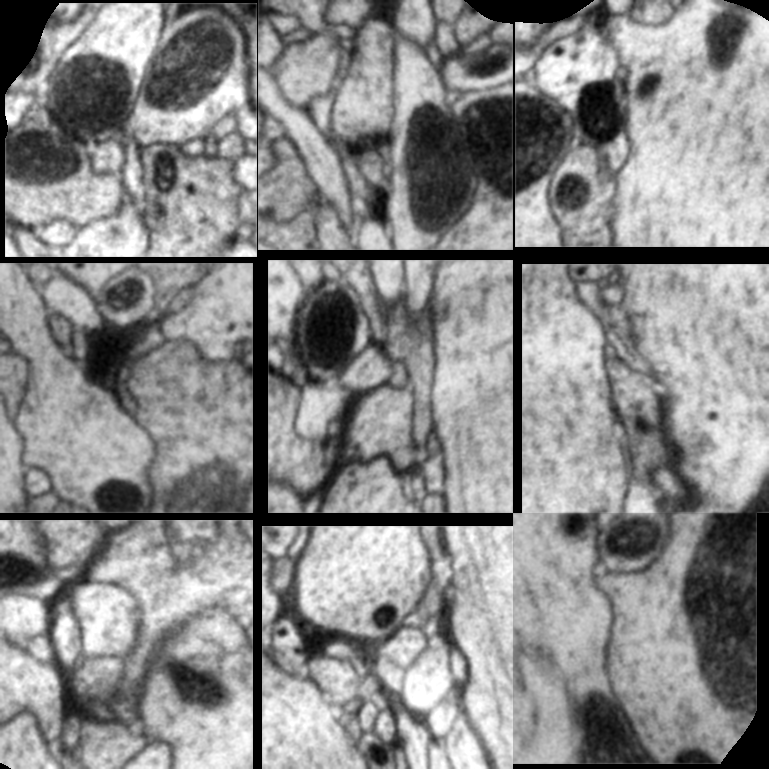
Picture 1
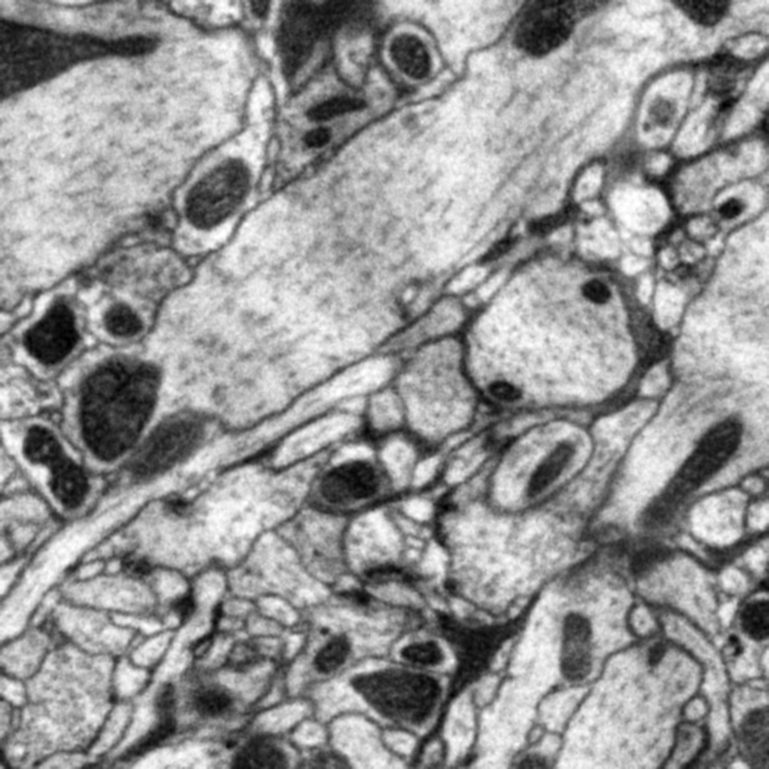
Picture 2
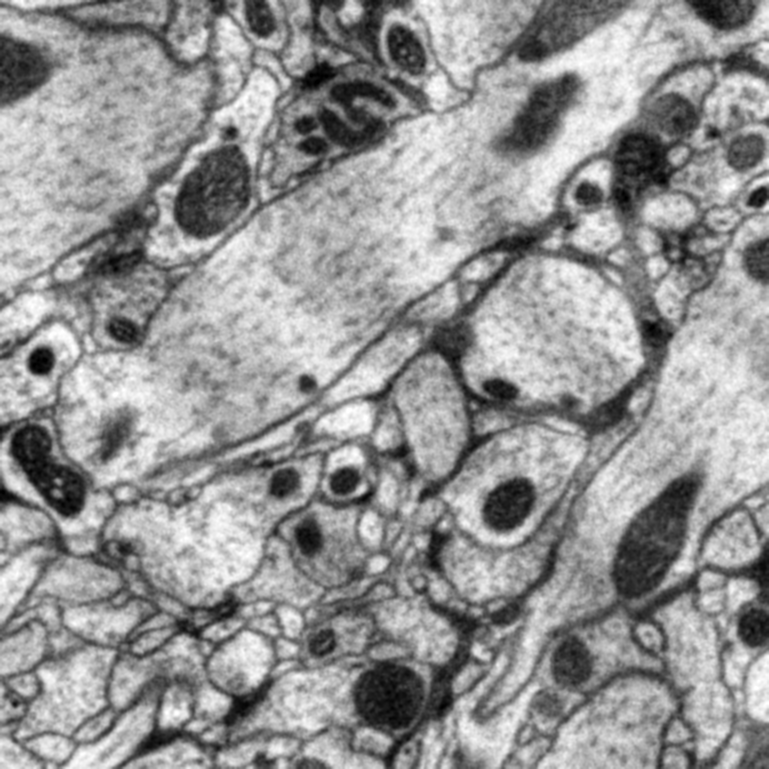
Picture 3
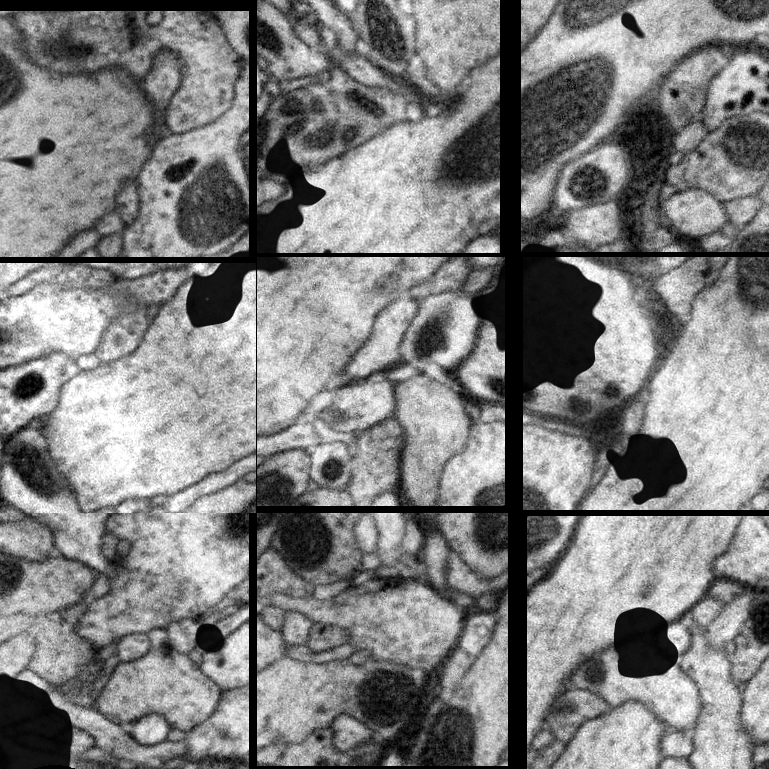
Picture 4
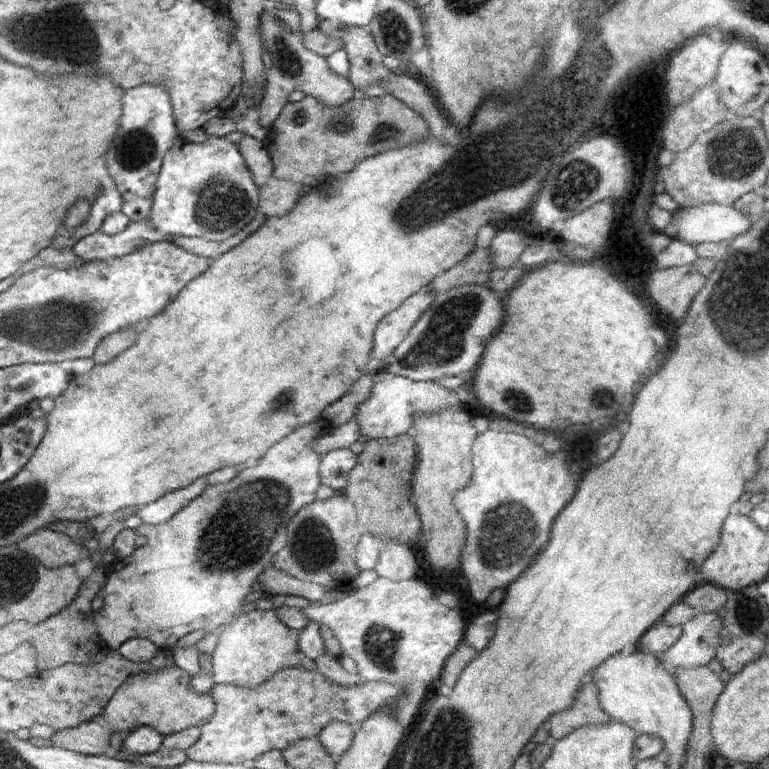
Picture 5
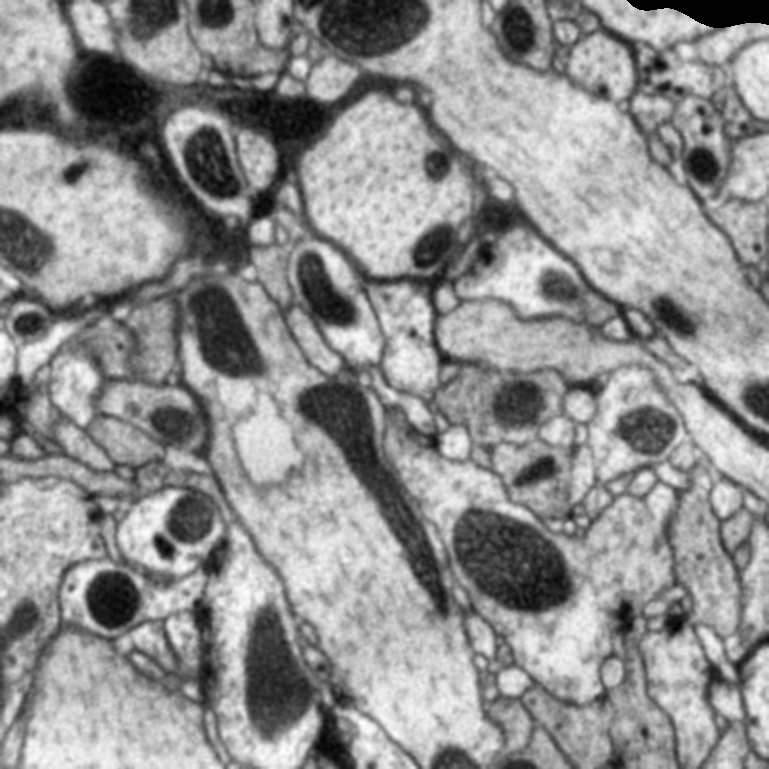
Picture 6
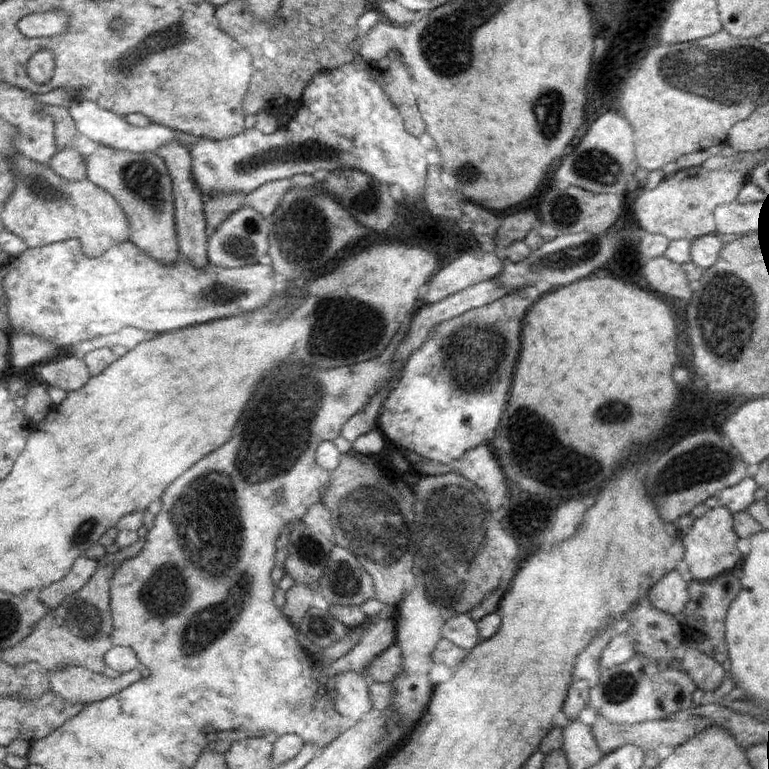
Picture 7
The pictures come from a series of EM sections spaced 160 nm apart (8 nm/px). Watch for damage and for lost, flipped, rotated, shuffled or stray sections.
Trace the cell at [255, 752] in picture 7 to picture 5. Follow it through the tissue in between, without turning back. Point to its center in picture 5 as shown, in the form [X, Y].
[309, 757]

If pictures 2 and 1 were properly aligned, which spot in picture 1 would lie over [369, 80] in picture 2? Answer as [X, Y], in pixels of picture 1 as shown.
[674, 493]

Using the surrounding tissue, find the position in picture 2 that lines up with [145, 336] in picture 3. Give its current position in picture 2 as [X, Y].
[147, 336]

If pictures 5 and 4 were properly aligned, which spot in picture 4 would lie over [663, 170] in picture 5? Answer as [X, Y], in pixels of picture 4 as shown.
[671, 165]

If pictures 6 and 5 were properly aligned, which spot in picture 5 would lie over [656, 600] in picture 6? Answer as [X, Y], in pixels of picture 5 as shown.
[212, 685]

